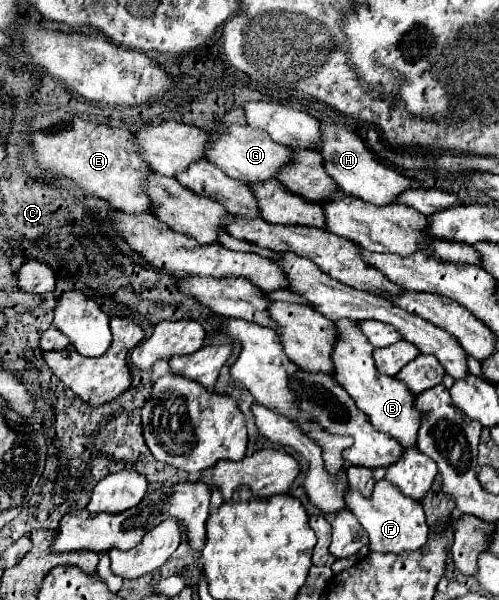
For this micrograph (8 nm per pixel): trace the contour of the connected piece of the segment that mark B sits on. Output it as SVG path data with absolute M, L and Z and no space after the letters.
M348 318L342 320L342 324L336 322L336 344L332 348L332 362L334 362L334 378L336 382L352 394L356 406L368 416L370 424L396 438L404 448L416 446L416 432L420 428L420 414L414 408L414 396L408 392L408 388L392 378L384 376L376 370L374 358L372 358L372 346L364 340L364 334L356 322L348 322Z

